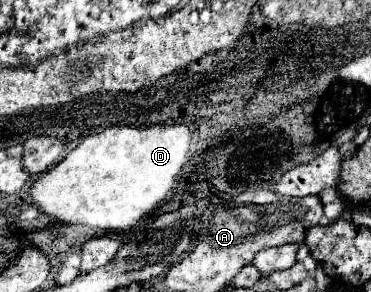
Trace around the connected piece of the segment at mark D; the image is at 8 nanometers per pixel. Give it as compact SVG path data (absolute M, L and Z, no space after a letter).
M185 123L107 127L85 139L53 169L41 173L41 179L31 187L33 205L41 207L53 221L61 221L63 227L67 223L83 223L99 229L127 231L175 187L183 165L189 161L189 145L191 127Z

